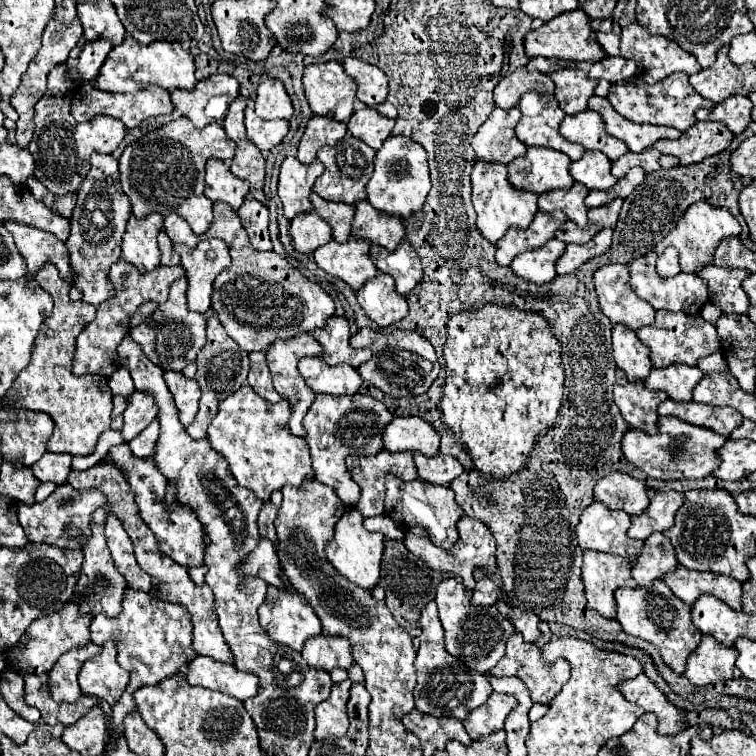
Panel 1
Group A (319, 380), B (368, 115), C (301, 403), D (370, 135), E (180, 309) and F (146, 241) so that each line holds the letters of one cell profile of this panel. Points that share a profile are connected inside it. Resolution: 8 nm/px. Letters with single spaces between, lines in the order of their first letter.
A
B D
C
E
F

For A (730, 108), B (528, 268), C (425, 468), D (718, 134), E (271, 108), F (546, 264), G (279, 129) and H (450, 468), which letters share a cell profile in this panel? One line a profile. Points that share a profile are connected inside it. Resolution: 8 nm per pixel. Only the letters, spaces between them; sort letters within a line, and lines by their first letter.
A
B F
C H
D
E
G

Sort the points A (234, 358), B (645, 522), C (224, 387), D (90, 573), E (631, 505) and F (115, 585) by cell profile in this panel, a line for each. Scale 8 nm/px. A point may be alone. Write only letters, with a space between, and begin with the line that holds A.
A C
B
D F
E

